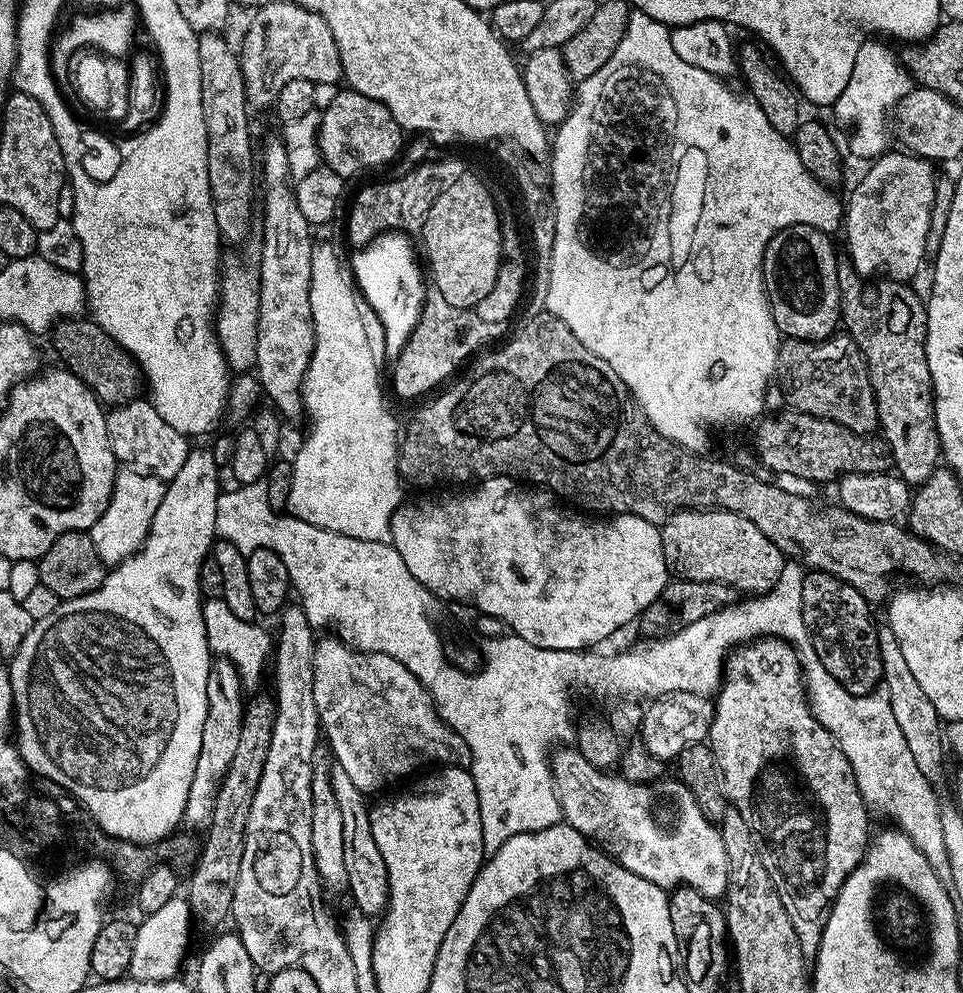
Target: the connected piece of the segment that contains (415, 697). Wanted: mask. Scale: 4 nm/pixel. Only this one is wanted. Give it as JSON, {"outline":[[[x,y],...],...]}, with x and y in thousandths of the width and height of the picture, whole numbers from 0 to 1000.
{"outline":[[[348,639],[329,644],[326,655],[326,711],[330,711],[335,740],[349,760],[348,768],[379,800],[390,798],[435,773],[445,771],[490,772],[488,751],[453,717],[442,691],[417,667],[396,657],[373,657]]]}

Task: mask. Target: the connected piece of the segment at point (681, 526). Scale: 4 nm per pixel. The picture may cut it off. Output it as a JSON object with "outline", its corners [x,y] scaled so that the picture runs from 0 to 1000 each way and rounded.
{"outline":[[[711,514],[702,516],[695,524],[691,524],[685,532],[687,542],[687,558],[694,567],[694,575],[699,581],[708,584],[732,584],[757,588],[768,598],[795,598],[810,584],[816,567],[813,556],[775,522],[761,516],[745,516],[742,514]]]}

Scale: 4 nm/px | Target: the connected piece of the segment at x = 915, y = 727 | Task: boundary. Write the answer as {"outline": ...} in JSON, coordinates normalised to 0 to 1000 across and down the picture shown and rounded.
{"outline":[[[915,631],[912,639],[916,675],[918,676],[916,689],[924,703],[924,715],[928,715],[928,724],[933,726],[933,731],[937,735],[937,743],[941,743],[941,751],[945,751],[945,757],[949,759],[949,767],[953,767],[953,775],[957,775],[957,779],[962,779],[964,785],[975,788],[980,781],[982,737],[978,732],[974,715],[970,715],[957,691],[953,691],[953,686],[945,677],[941,663],[937,663],[937,651],[933,651],[933,642],[928,642],[925,632]]]}

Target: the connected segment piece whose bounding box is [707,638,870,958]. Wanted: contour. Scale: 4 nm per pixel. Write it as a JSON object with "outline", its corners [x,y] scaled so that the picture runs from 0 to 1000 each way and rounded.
{"outline":[[[790,642],[769,649],[757,657],[752,667],[750,688],[741,701],[739,730],[735,736],[734,748],[744,764],[752,800],[758,807],[759,813],[768,817],[771,824],[775,824],[775,828],[782,836],[793,834],[793,839],[788,839],[787,842],[791,868],[808,896],[808,904],[812,904],[812,912],[816,912],[816,920],[820,920],[820,933],[825,933],[825,941],[829,941],[829,953],[833,953],[833,961],[836,965],[847,964],[849,953],[854,949],[854,937],[860,927],[860,917],[868,907],[868,902],[874,896],[879,884],[896,868],[903,853],[903,838],[901,842],[903,815],[897,809],[895,800],[891,796],[891,788],[887,783],[887,775],[879,759],[874,759],[874,755],[868,749],[868,744],[857,735],[854,727],[849,727],[849,723],[843,718],[843,712],[839,710],[839,699],[835,692],[835,676],[831,673],[831,664],[827,654],[821,649],[805,642]]]}

